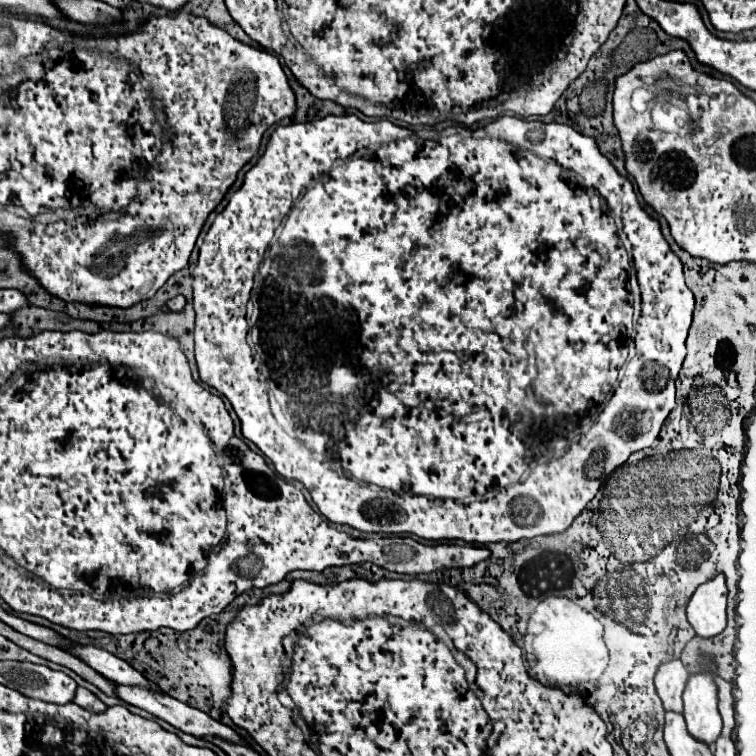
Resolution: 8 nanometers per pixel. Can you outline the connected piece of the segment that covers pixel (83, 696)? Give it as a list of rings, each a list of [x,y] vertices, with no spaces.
[[[81,686],[75,690],[73,702],[85,710],[91,710],[91,712],[105,712],[107,710],[107,706],[93,692],[89,692],[87,688],[81,688]]]

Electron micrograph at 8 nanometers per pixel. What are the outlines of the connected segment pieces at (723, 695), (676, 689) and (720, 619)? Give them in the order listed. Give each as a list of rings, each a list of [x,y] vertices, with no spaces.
[[[717,678],[715,684],[719,690],[719,712],[723,718],[723,730],[731,734],[735,728],[735,708],[733,708],[733,696],[731,696],[733,686],[727,684],[723,678]]]
[[[671,660],[659,666],[655,674],[655,688],[665,710],[673,710],[679,714],[683,712],[681,694],[685,690],[687,678],[689,678],[689,670],[681,664],[681,660]]]
[[[715,576],[695,590],[687,604],[687,620],[697,636],[713,638],[725,630],[725,604],[727,586],[723,576]]]

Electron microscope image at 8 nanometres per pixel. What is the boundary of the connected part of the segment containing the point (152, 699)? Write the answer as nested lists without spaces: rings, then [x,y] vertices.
[[[115,684],[115,696],[121,698],[123,702],[131,704],[131,706],[137,706],[137,708],[147,710],[149,714],[153,714],[153,716],[169,722],[171,726],[175,726],[177,730],[181,730],[185,734],[191,734],[191,736],[197,736],[197,738],[203,738],[203,736],[219,736],[223,740],[235,740],[235,744],[245,744],[233,728],[229,728],[229,726],[213,720],[211,716],[207,716],[205,712],[201,712],[197,708],[191,708],[191,706],[187,706],[187,704],[183,704],[183,702],[167,696],[167,694],[163,696],[161,692],[155,692],[155,690],[147,688],[147,686],[123,686],[123,684]]]

